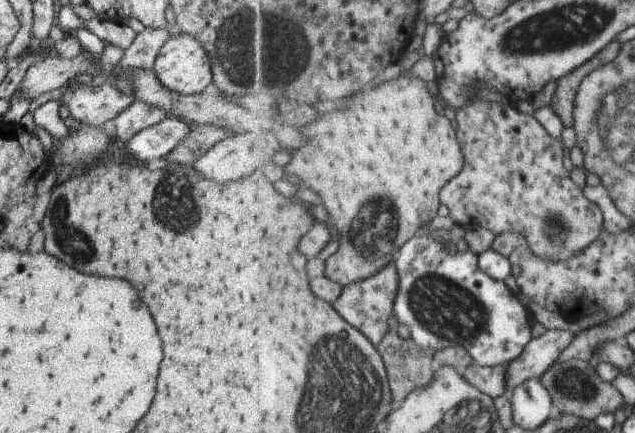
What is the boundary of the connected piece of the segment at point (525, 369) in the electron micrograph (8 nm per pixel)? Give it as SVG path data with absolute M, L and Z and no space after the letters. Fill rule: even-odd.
M561 327L549 328L539 338L534 338L522 355L507 366L507 384L514 391L519 385L531 379L538 379L556 363L562 351L575 340L576 334Z

